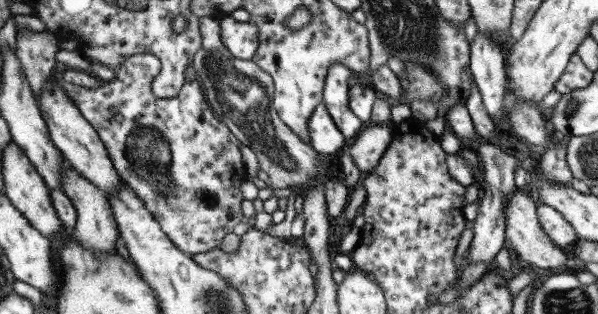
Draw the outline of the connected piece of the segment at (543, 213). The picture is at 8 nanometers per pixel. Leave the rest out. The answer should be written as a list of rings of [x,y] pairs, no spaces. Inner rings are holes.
[[[539,205],[536,207],[536,217],[540,229],[553,244],[562,247],[564,244],[572,244],[577,240],[574,228],[554,208]]]

